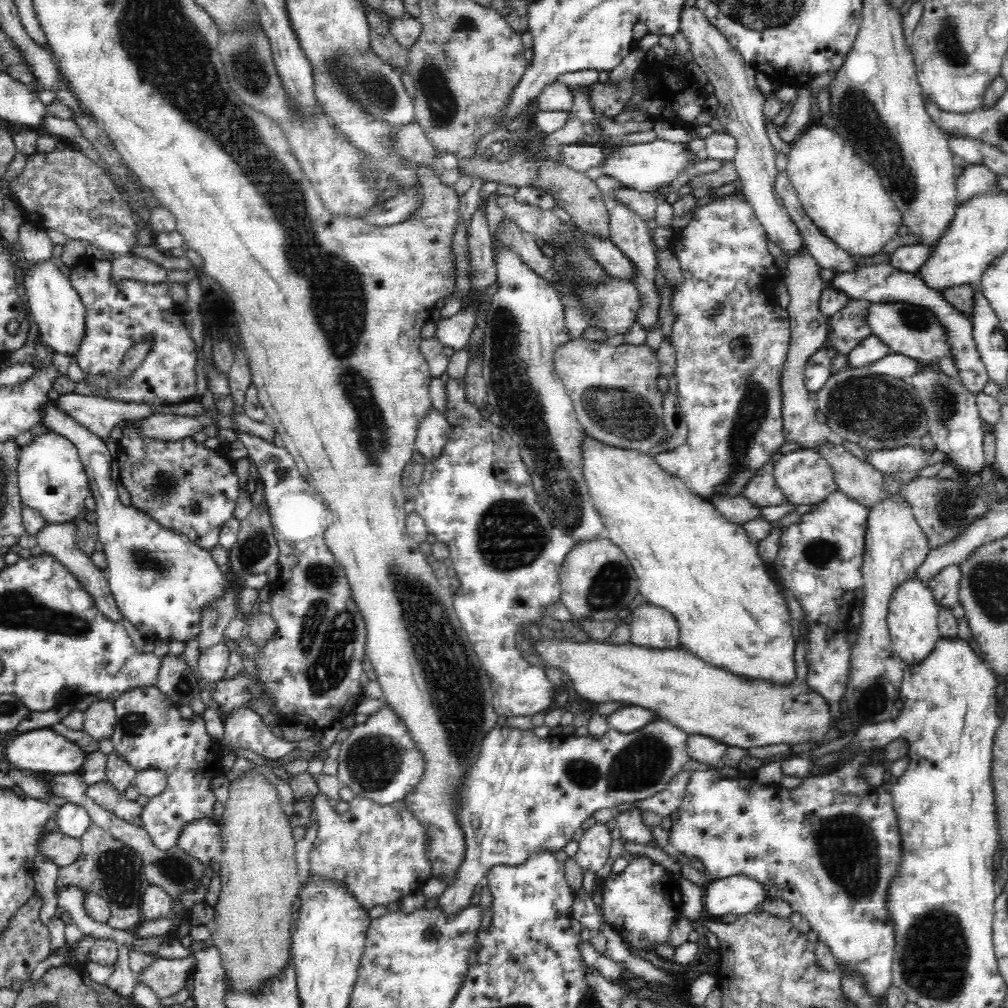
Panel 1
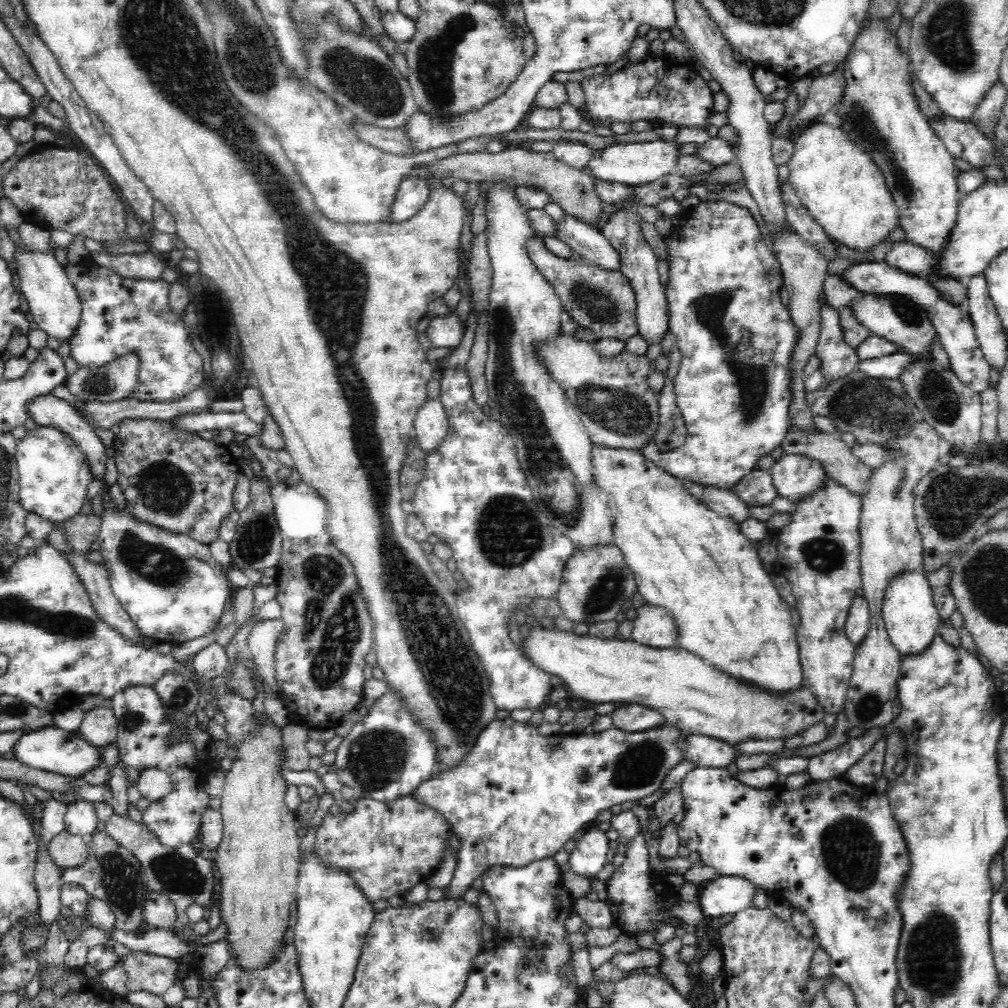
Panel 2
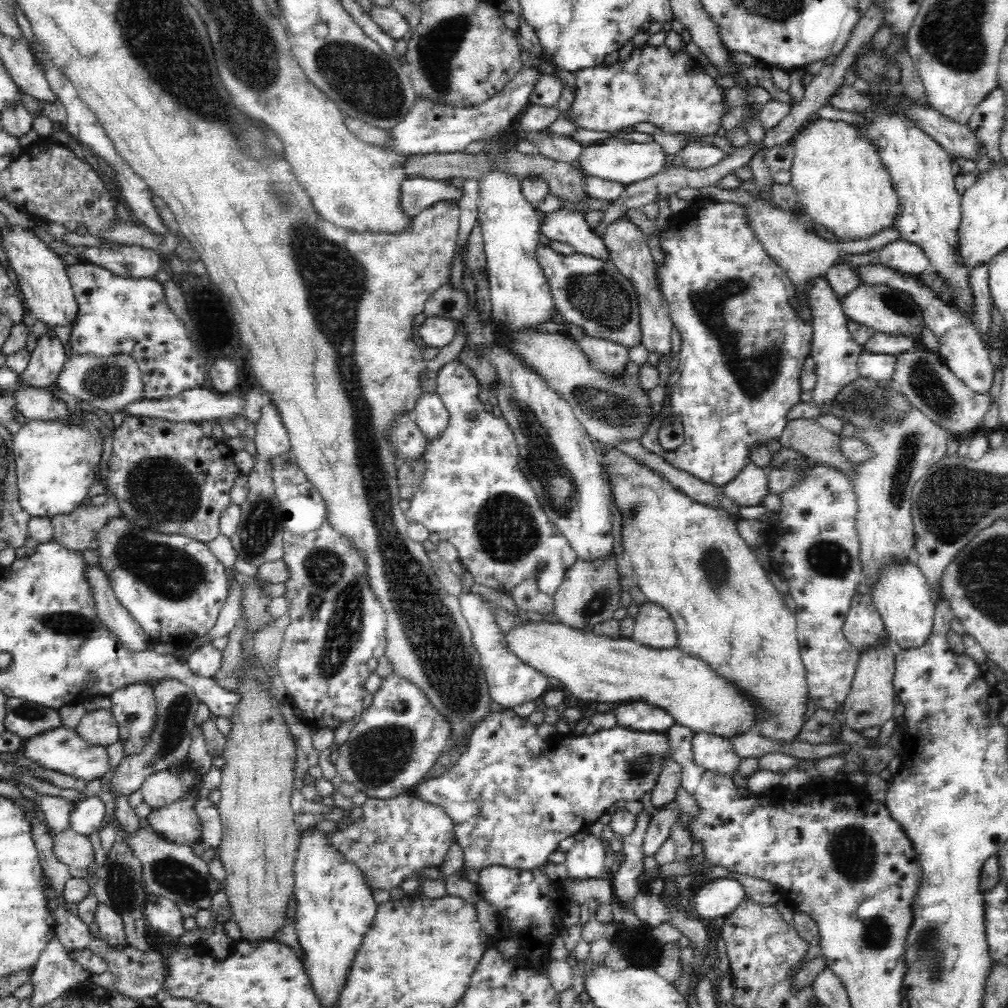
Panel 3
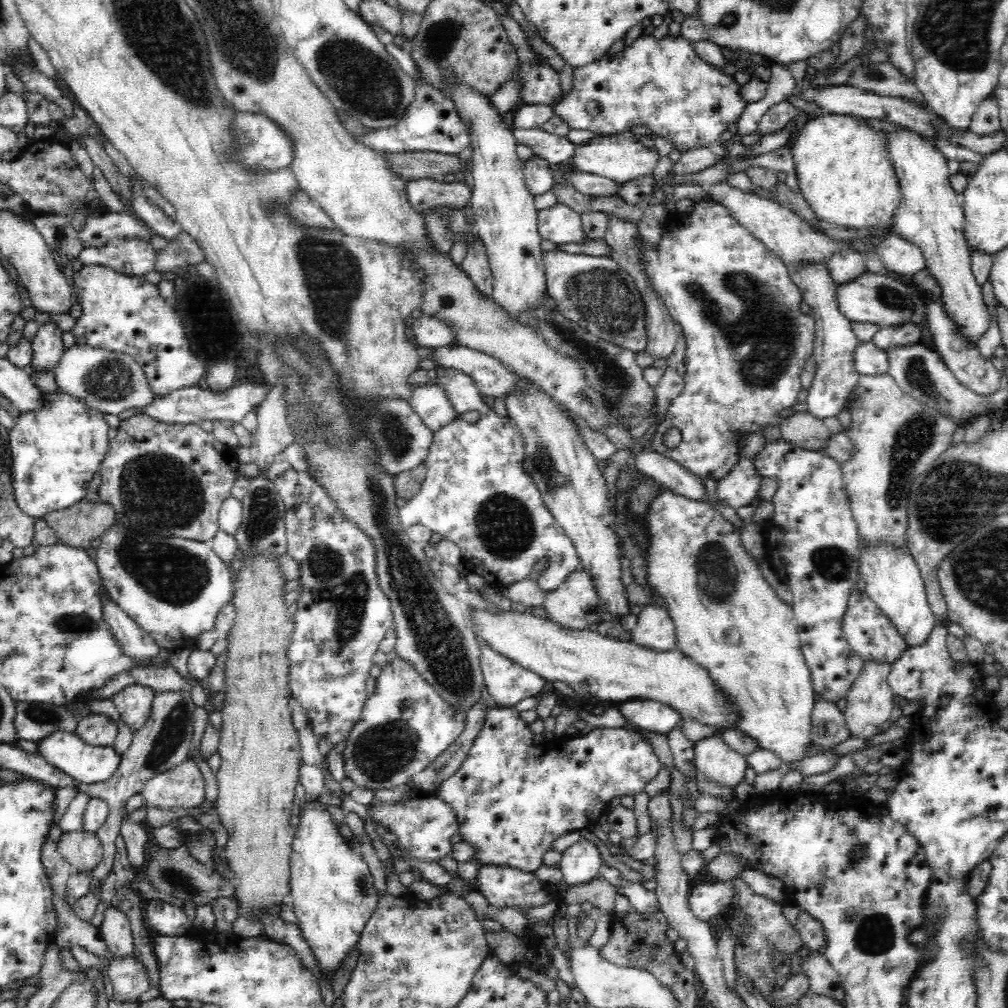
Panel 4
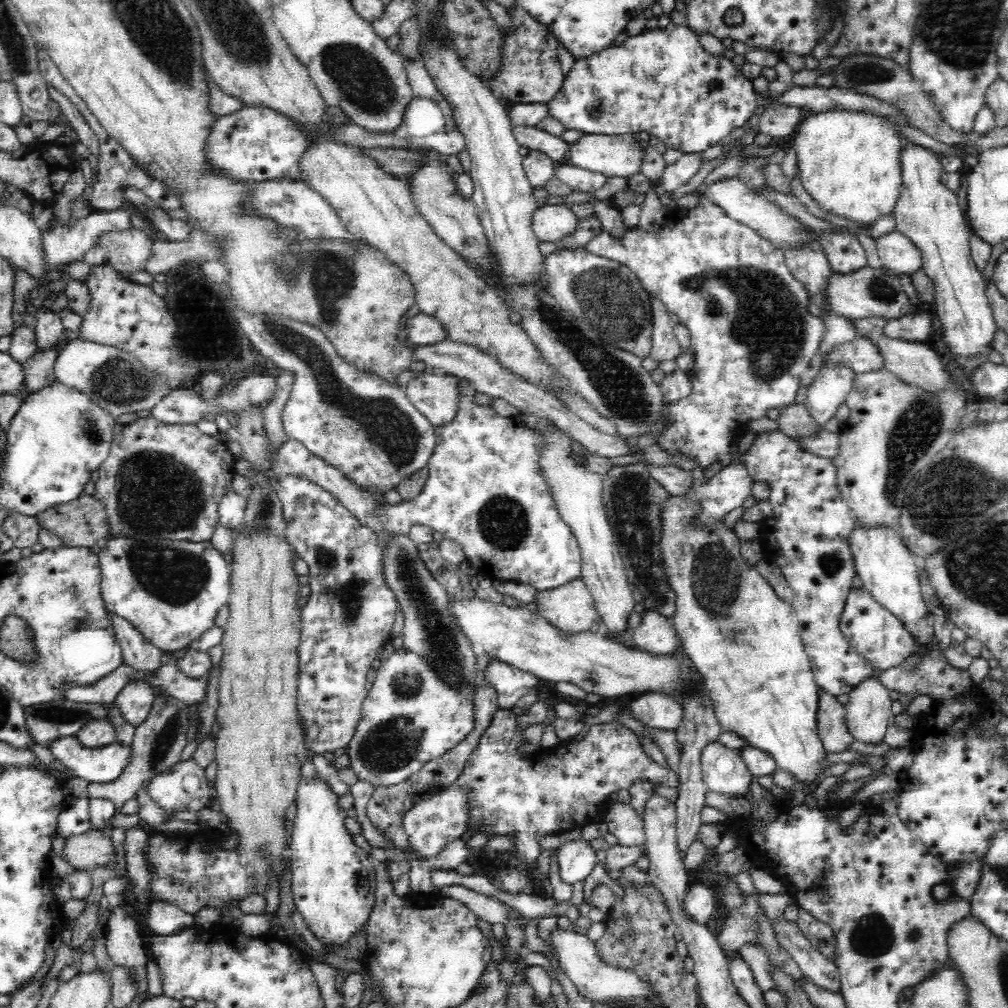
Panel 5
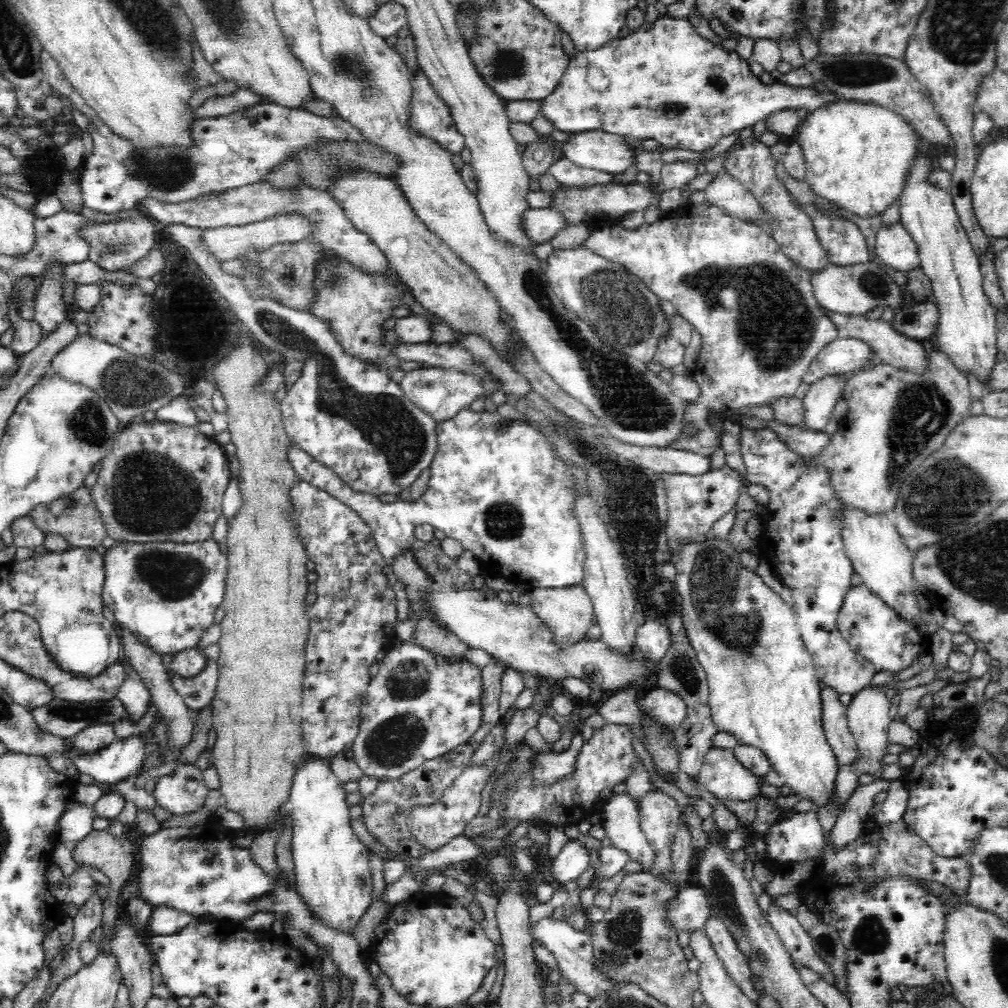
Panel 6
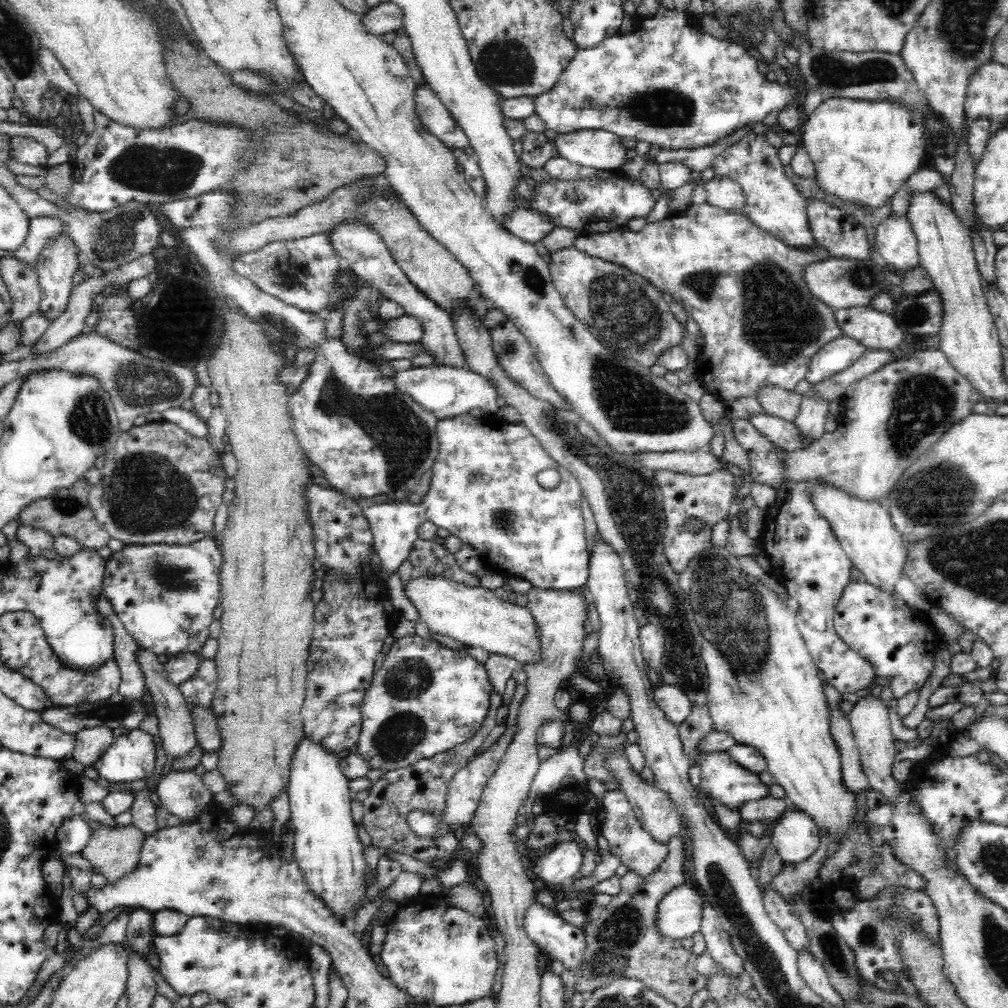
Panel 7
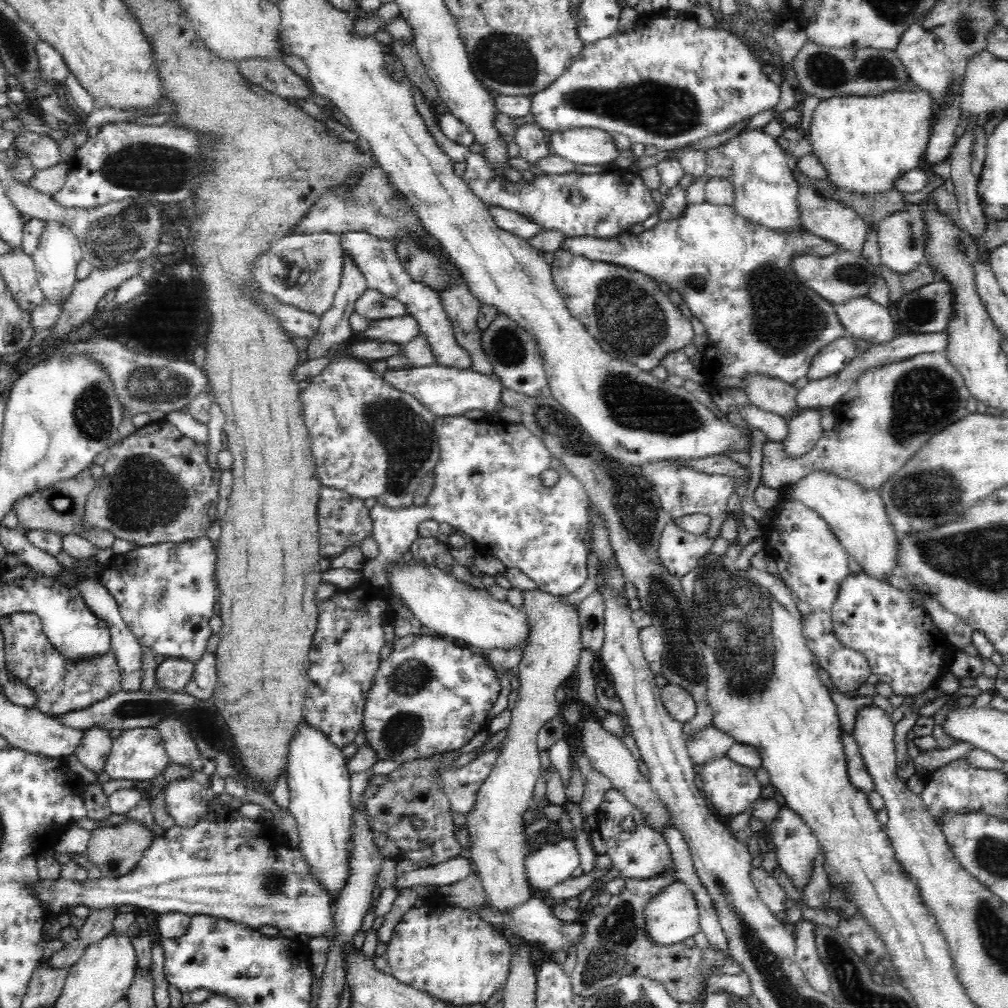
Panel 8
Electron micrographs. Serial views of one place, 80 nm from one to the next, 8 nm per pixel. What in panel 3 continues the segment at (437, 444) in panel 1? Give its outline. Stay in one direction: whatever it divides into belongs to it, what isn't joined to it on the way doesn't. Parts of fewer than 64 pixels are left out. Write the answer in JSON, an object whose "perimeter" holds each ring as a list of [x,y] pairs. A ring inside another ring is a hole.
{"perimeter":[[[422,394],[413,416],[418,429],[426,437],[426,444],[438,438],[446,430],[449,422],[449,413],[437,394]]]}

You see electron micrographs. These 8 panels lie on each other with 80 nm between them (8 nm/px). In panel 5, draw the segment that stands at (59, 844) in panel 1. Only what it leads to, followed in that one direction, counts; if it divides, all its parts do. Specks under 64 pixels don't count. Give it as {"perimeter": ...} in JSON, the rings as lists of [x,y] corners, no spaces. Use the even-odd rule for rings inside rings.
{"perimeter":[[[94,829],[66,838],[62,856],[76,871],[90,872],[106,864],[110,864],[113,869],[117,861],[113,842],[106,838],[102,831]]]}

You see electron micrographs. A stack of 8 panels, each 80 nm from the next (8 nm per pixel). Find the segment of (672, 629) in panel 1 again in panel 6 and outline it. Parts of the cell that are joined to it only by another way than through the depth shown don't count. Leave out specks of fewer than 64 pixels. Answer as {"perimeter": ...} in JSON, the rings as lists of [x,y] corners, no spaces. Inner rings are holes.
{"perimeter":[[[647,618],[637,627],[634,642],[647,660],[658,662],[670,648],[670,629],[656,619]]]}

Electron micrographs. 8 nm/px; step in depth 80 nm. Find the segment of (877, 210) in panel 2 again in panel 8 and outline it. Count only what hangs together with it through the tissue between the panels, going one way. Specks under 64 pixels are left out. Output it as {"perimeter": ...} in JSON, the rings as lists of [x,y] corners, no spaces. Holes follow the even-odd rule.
{"perimeter":[[[916,84],[878,95],[834,95],[817,105],[805,137],[812,146],[812,155],[816,156],[826,171],[825,179],[834,187],[844,192],[873,197],[896,189],[894,182],[900,176],[919,168],[931,135],[932,103],[928,91]]]}

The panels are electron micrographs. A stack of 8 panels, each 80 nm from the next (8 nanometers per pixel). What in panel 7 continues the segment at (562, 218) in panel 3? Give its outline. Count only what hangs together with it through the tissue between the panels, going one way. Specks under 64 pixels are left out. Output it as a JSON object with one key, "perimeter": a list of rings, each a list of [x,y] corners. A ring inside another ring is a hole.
{"perimeter":[[[522,207],[512,211],[509,217],[503,220],[503,224],[510,234],[533,245],[539,245],[541,240],[556,227],[542,213],[522,210]]]}

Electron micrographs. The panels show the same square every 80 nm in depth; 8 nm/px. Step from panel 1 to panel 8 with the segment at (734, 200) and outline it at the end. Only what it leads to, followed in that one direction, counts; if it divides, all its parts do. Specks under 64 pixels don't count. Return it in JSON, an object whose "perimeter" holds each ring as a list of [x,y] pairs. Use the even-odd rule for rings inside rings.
{"perimeter":[[[704,201],[700,204],[689,204],[685,211],[677,218],[672,220],[660,220],[652,228],[646,228],[643,232],[638,234],[632,234],[630,232],[623,231],[613,238],[594,238],[594,237],[568,237],[563,243],[560,249],[567,250],[576,257],[585,257],[590,261],[606,262],[622,266],[626,269],[634,272],[642,273],[646,276],[650,276],[661,287],[667,291],[676,291],[680,297],[682,297],[684,304],[688,306],[690,312],[694,318],[697,318],[704,328],[706,329],[706,336],[708,342],[705,344],[702,351],[702,365],[698,368],[699,374],[702,376],[702,383],[708,389],[738,389],[745,391],[745,384],[747,378],[750,375],[762,375],[762,377],[770,377],[778,379],[788,385],[793,385],[796,380],[807,376],[810,363],[814,358],[814,355],[826,345],[830,345],[833,341],[843,337],[846,334],[845,328],[839,322],[835,307],[830,302],[822,299],[814,290],[807,288],[796,273],[794,273],[794,267],[792,262],[794,258],[800,258],[802,254],[814,254],[817,258],[826,258],[826,255],[831,255],[836,252],[836,245],[828,243],[826,239],[818,237],[818,235],[806,233],[778,233],[768,227],[762,226],[758,223],[750,222],[747,218],[740,216],[734,206],[716,206],[708,204]]]}

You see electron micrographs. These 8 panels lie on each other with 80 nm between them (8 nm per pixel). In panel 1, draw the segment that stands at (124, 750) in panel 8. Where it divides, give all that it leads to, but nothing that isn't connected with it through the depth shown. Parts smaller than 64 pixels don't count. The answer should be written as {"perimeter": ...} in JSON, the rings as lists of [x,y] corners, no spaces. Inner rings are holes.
{"perimeter":[[[51,728],[18,732],[16,736],[9,736],[9,740],[4,741],[3,755],[13,768],[52,775],[78,773],[87,756],[74,742],[54,733]]]}

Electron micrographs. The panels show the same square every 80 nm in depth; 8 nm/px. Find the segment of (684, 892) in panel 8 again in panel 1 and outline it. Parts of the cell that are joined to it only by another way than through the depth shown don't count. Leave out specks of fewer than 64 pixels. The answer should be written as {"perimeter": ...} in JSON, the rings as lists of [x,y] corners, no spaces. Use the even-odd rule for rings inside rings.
{"perimeter":[[[743,875],[709,881],[704,890],[708,919],[719,919],[726,914],[748,914],[768,898],[766,887]]]}

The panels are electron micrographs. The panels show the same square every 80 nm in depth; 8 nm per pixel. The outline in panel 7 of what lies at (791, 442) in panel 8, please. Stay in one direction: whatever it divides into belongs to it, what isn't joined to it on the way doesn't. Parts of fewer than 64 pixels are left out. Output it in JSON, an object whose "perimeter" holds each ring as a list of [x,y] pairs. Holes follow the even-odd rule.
{"perimeter":[[[811,394],[802,397],[801,406],[793,423],[803,434],[807,445],[818,440],[825,433],[824,424],[829,416],[829,404],[827,401],[820,401]]]}

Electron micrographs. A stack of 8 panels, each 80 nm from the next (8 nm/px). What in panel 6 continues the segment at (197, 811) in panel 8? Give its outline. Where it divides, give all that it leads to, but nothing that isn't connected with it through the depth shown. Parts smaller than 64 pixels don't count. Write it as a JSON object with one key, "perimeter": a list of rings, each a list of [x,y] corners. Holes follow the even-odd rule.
{"perimeter":[[[180,764],[174,772],[156,780],[152,794],[158,806],[173,815],[181,815],[200,811],[209,791],[200,769],[192,764]],[[188,778],[194,778],[198,782],[196,792],[186,790],[184,783]]]}

